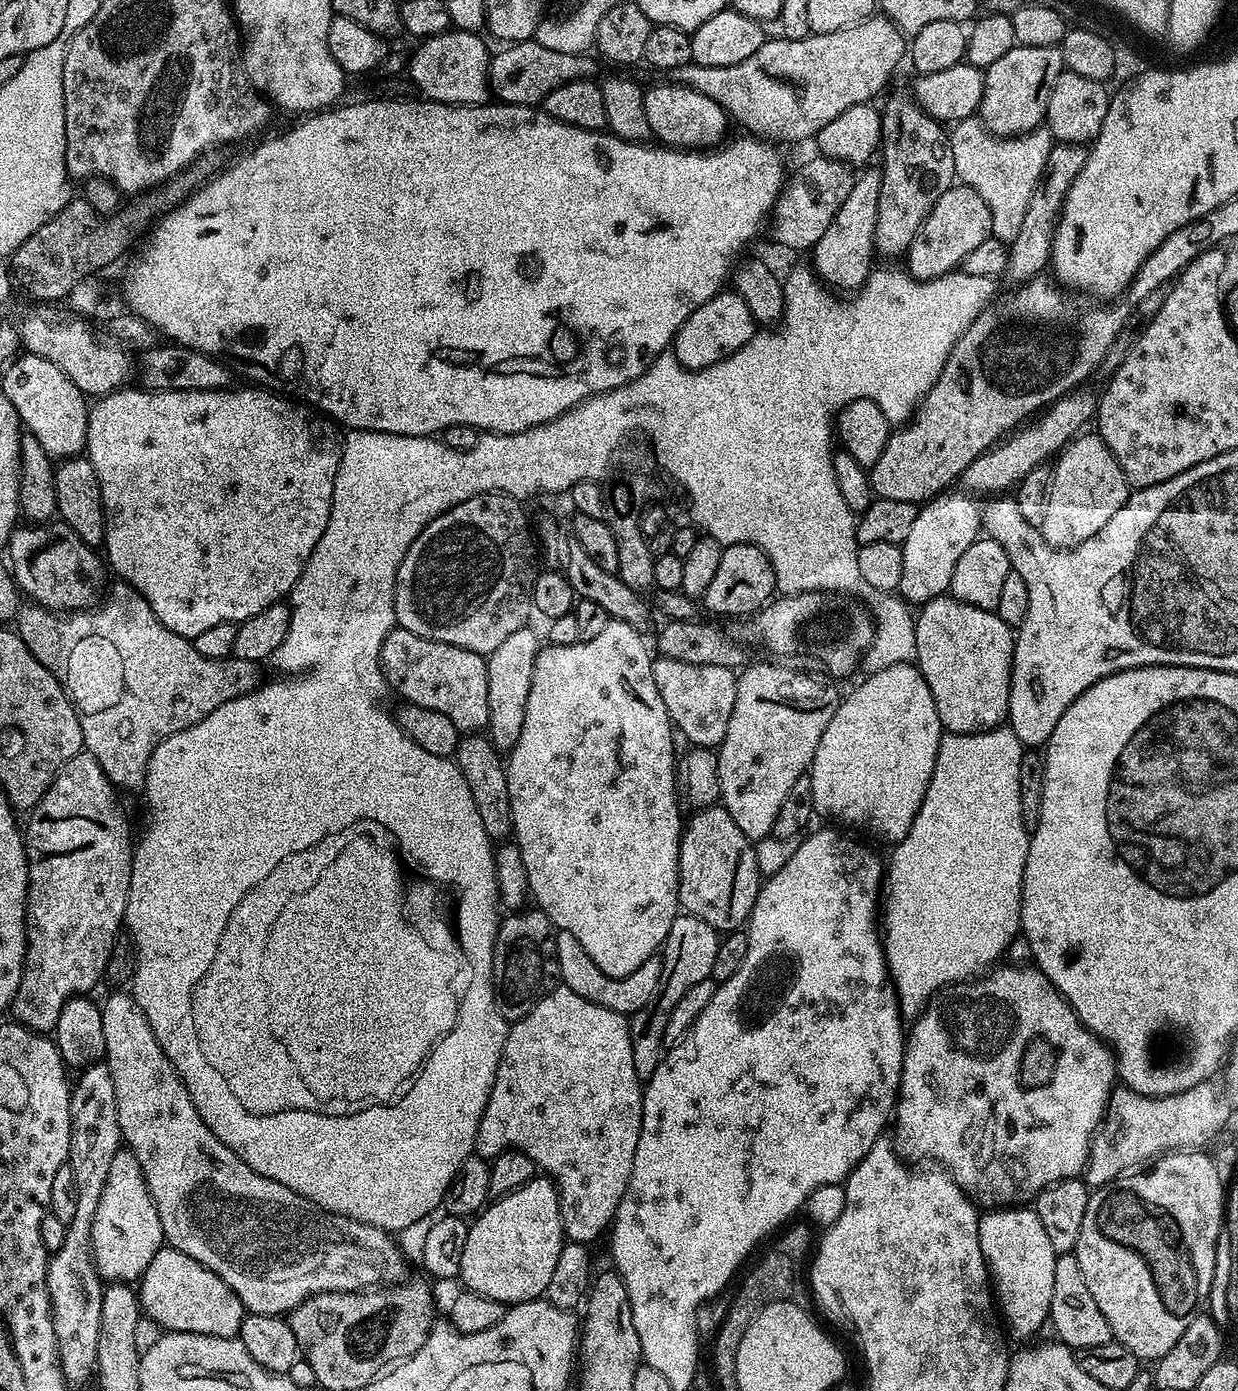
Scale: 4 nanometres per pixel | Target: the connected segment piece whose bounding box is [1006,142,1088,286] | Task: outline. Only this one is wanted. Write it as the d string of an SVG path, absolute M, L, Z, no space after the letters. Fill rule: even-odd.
M1053 143L1048 155L1048 161L1044 167L1044 175L1040 178L1040 185L1034 190L1034 198L1030 198L1030 206L1026 210L1026 218L1022 221L1022 227L1018 229L1018 238L1014 238L1014 242L1008 245L1006 280L1009 280L1009 285L1019 286L1024 284L1027 280L1032 280L1036 276L1041 275L1049 267L1052 256L1052 235L1056 233L1056 223L1060 217L1064 199L1074 182L1074 178L1078 176L1078 170L1082 170L1087 157L1088 148L1085 145Z

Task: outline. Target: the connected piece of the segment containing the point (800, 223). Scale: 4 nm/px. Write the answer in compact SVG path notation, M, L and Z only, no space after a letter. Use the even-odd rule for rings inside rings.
M816 154L813 160L808 160L796 173L787 177L786 183L780 189L780 197L770 213L770 228L772 236L780 244L788 248L804 248L810 250L826 234L826 226L834 222L834 214L838 214L838 206L846 202L850 190L857 180L853 165L844 164L823 154Z

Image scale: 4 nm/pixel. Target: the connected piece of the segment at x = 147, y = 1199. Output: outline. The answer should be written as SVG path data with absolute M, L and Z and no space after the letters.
M130 1150L114 1154L110 1170L106 1170L106 1186L102 1186L102 1198L98 1198L98 1210L94 1210L94 1224L90 1226L92 1261L101 1277L108 1282L136 1282L150 1266L150 1258L165 1247L162 1222L154 1206L154 1198L146 1186L142 1166Z

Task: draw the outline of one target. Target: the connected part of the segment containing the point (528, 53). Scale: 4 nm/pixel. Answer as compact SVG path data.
M536 39L509 43L500 53L488 61L488 86L497 101L506 104L543 105L544 99L558 86L575 80L595 77L596 64L591 55L558 54L558 50L546 50Z

